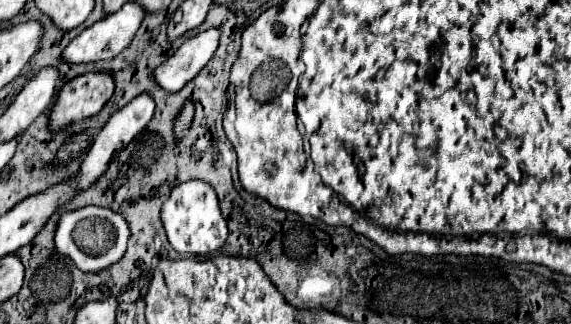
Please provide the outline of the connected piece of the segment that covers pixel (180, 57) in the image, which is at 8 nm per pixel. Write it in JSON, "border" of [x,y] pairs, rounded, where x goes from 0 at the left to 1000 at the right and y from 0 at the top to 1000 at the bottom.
{"border":[[[363,90],[327,120],[296,182],[268,213],[268,250],[285,281],[313,281],[366,194],[384,139],[384,114],[384,90]]]}

